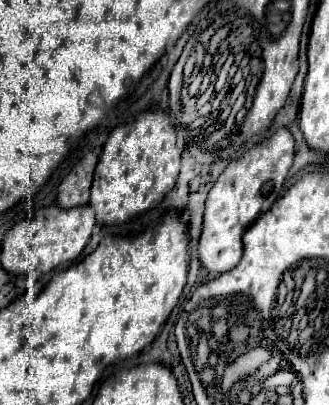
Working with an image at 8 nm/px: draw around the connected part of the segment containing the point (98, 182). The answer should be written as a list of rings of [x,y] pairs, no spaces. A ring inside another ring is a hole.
[[[144,112],[136,122],[125,123],[117,126],[110,132],[104,150],[100,154],[94,184],[92,184],[92,196],[90,206],[96,212],[98,224],[122,224],[130,218],[136,218],[152,208],[156,208],[164,196],[174,188],[176,178],[180,172],[180,150],[176,146],[176,130],[170,124],[170,118],[166,112]]]

